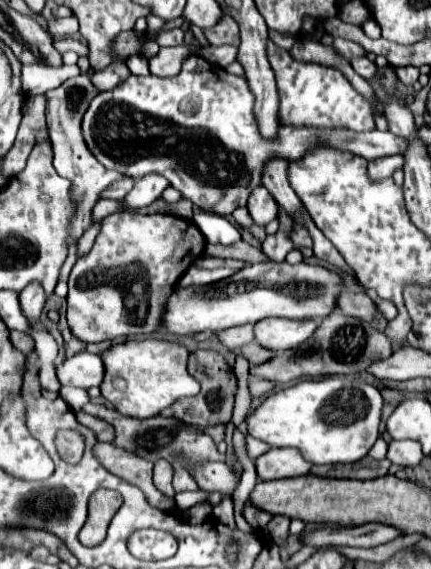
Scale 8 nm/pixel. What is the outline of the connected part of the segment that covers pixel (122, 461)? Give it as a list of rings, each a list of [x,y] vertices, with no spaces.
[[[99,442],[95,448],[95,454],[99,458],[99,462],[113,472],[115,476],[135,484],[137,488],[141,488],[145,492],[145,496],[149,498],[151,504],[155,504],[159,510],[171,510],[175,506],[173,498],[165,496],[163,492],[159,492],[153,484],[153,462],[147,462],[145,458],[131,454],[115,444],[103,444]]]

